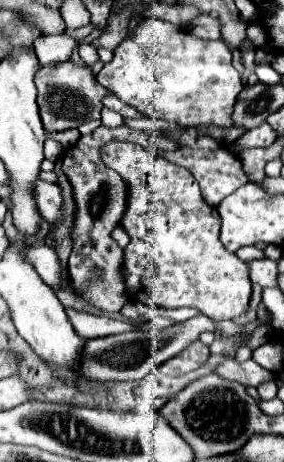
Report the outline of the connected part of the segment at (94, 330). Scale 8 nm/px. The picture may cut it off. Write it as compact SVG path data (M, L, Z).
M66 308L66 314L68 314L68 320L72 322L72 328L82 338L100 338L100 336L136 330L134 324L130 324L130 322L122 322L122 320L114 320L114 318L106 318L106 316L96 316L96 314L88 314L88 312L78 312L74 308Z

